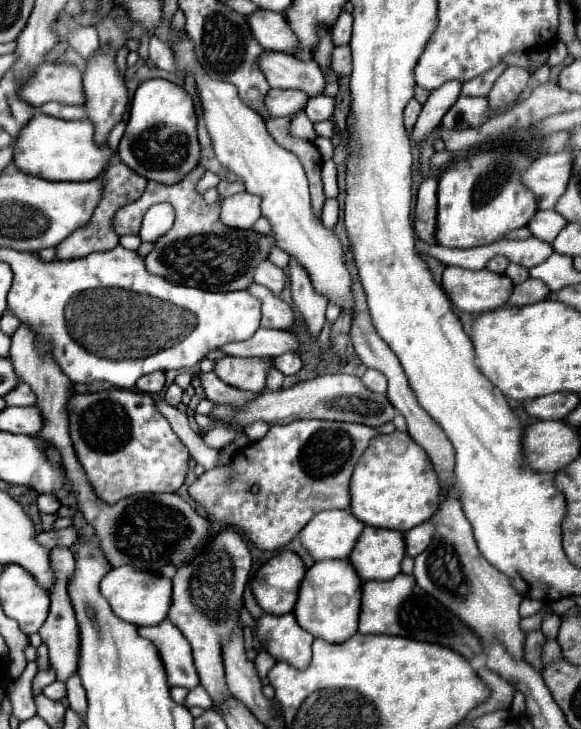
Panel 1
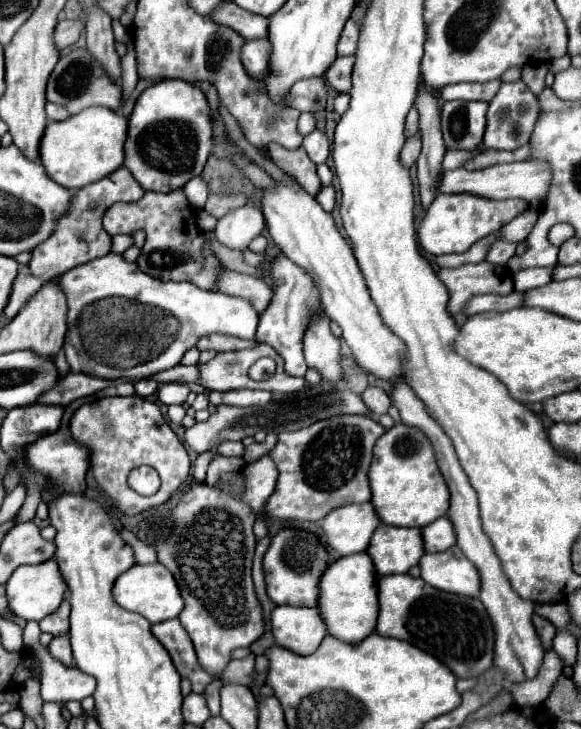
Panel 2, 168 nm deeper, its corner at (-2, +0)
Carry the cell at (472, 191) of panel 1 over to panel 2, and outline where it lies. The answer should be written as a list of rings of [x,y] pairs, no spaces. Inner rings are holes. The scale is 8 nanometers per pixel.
[[[438,194],[432,206],[426,210],[426,216],[418,230],[418,242],[424,252],[442,256],[442,254],[462,254],[480,238],[500,230],[512,218],[528,210],[528,202],[522,198],[512,200],[492,200],[472,194]]]

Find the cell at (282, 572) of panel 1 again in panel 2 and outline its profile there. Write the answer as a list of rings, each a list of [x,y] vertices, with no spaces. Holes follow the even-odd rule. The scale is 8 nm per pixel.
[[[294,528],[280,530],[272,538],[272,544],[264,554],[264,576],[266,576],[268,598],[274,604],[316,606],[318,600],[316,584],[326,566],[328,566],[328,552],[324,546],[320,546],[316,536]]]

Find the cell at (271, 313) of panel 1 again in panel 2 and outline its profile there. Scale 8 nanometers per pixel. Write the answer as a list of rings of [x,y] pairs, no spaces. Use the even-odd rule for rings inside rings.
[[[226,270],[226,274],[220,276],[218,290],[230,296],[246,298],[260,314],[268,308],[268,302],[272,302],[272,288],[264,280],[232,270]]]

